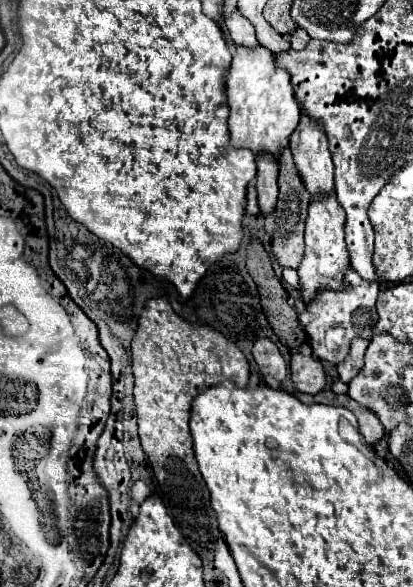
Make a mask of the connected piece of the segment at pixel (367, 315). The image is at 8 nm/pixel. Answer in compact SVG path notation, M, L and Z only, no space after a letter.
M352 269L348 271L348 277L344 281L348 281L352 289L320 293L320 297L316 297L316 301L312 301L306 307L314 315L314 321L308 325L308 333L312 339L312 351L314 355L318 355L320 359L332 365L340 365L348 357L350 345L356 337L364 337L370 341L374 337L374 329L378 323L376 299L380 293L380 285L374 281L364 281Z

